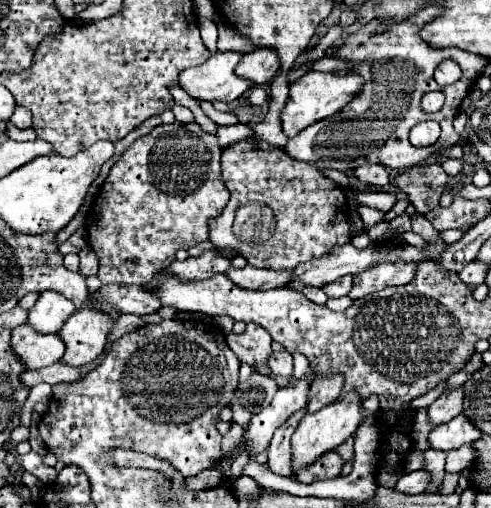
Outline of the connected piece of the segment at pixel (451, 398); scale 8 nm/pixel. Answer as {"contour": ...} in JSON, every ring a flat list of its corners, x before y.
{"contour":[[458,386,458,388,448,388,442,392,440,398,434,400,434,404,428,408,428,416,430,416,430,422,434,426,440,426,448,420,452,420,454,416,458,416,462,412,462,406,464,406,464,388]]}

